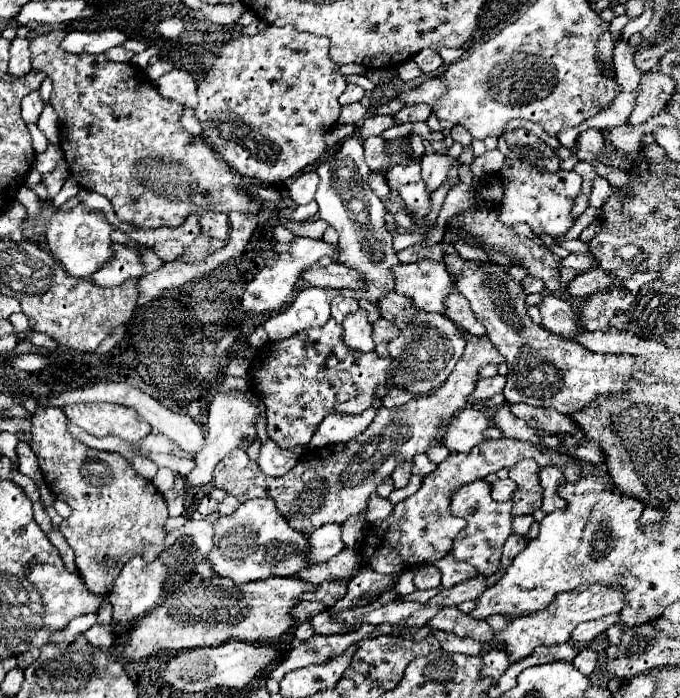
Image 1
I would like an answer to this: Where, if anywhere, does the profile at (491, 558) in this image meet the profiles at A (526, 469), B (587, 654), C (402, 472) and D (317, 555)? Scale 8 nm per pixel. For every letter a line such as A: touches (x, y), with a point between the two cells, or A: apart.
A: touches (512, 509)
B: apart
C: apart
D: apart

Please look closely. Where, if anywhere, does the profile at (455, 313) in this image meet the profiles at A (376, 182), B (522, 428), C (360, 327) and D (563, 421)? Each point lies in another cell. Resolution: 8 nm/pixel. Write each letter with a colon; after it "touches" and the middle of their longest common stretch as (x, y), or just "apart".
A: apart
B: apart
C: apart
D: apart

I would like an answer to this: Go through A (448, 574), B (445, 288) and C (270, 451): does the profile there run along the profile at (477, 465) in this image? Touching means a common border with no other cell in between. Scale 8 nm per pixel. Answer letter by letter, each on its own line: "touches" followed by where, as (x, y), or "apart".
A: touches (442, 557)
B: apart
C: apart

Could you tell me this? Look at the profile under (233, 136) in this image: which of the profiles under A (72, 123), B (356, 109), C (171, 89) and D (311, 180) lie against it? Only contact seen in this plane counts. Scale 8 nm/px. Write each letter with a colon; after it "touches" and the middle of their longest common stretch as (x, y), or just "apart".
A: touches (233, 169)
B: touches (338, 115)
C: touches (197, 97)
D: touches (299, 172)

